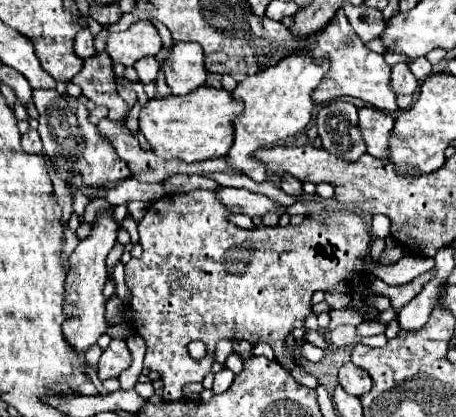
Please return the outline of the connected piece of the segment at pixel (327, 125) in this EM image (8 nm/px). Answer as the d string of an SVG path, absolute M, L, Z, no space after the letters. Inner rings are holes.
M333 100L321 106L317 128L323 148L349 162L359 160L367 150L359 128L357 108L347 100Z

